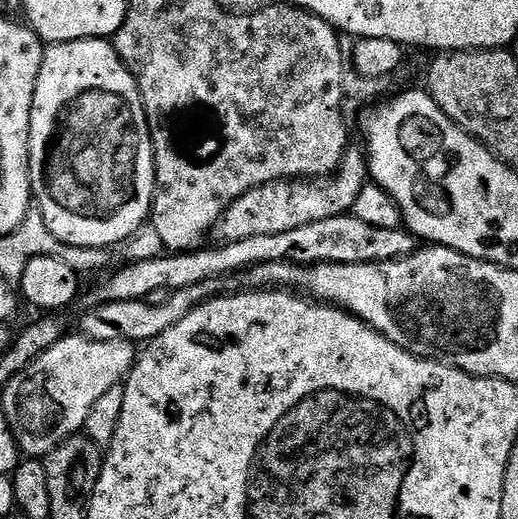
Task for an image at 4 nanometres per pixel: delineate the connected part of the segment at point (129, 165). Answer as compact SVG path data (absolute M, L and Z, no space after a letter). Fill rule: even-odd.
M107 40L67 41L61 45L48 45L45 48L42 71L38 71L38 83L34 87L34 103L30 115L30 179L32 180L32 196L34 201L40 205L46 226L63 244L73 245L74 248L82 248L85 251L92 248L104 251L107 250L107 245L122 244L123 246L142 226L149 224L152 215L152 200L156 194L156 160L150 127L136 80Z

